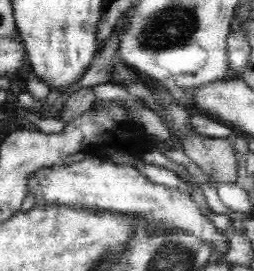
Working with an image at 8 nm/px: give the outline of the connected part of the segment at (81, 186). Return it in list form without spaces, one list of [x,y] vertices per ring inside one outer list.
[[[86,157],[69,165],[55,164],[35,171],[27,181],[27,191],[43,197],[47,204],[98,207],[101,211],[146,215],[151,221],[170,223],[176,229],[195,236],[213,247],[213,253],[225,253],[230,249],[229,233],[217,228],[200,205],[187,192],[153,183],[137,168],[119,165],[99,158]]]

